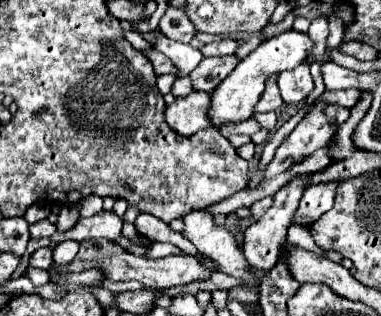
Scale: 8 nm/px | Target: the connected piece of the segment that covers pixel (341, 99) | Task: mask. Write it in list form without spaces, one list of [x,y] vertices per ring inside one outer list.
[[[356,88],[334,90],[334,92],[324,90],[324,94],[316,100],[316,104],[322,102],[322,104],[338,104],[338,106],[344,106],[344,108],[352,108],[358,102],[358,98],[360,98],[360,90],[356,90]]]

